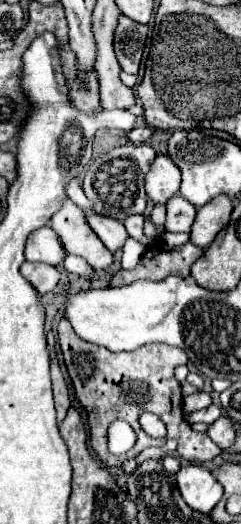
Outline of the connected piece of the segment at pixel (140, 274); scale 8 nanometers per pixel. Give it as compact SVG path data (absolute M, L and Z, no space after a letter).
M156 240L146 248L140 264L134 270L116 272L116 276L110 280L110 286L124 286L136 280L162 280L170 274L188 276L190 266L202 254L202 248L192 242L180 248L168 248L162 240Z

